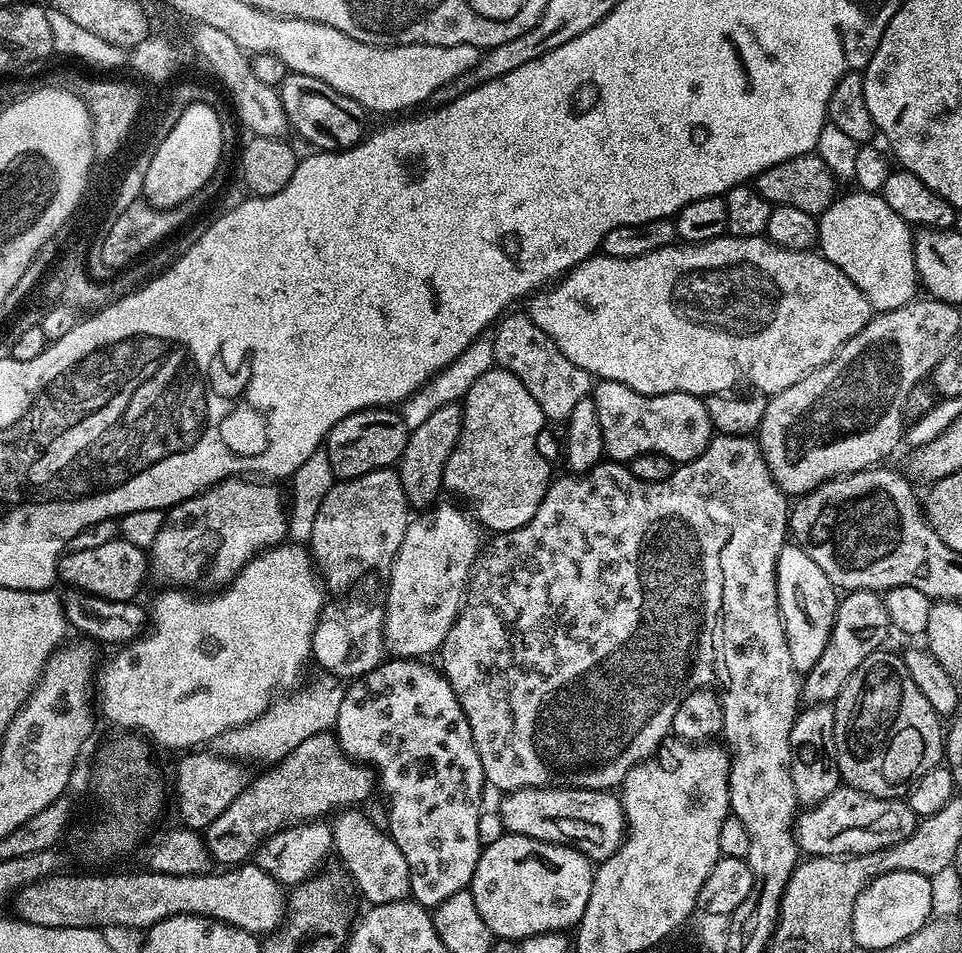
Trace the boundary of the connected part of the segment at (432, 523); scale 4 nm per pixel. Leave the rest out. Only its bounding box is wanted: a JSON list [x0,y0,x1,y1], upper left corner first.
[383,502,482,660]

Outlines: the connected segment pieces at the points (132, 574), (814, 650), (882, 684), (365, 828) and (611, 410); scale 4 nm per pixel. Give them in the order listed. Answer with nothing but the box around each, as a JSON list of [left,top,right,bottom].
[[56,538,150,602],[776,542,840,673],[832,650,945,799],[330,810,410,905],[590,380,714,465]]

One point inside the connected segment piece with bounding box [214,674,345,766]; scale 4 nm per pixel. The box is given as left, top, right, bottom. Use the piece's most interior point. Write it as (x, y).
(301, 713)

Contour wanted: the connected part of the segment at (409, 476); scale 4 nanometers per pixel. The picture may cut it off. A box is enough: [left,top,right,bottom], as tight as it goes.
[398,403,463,510]

